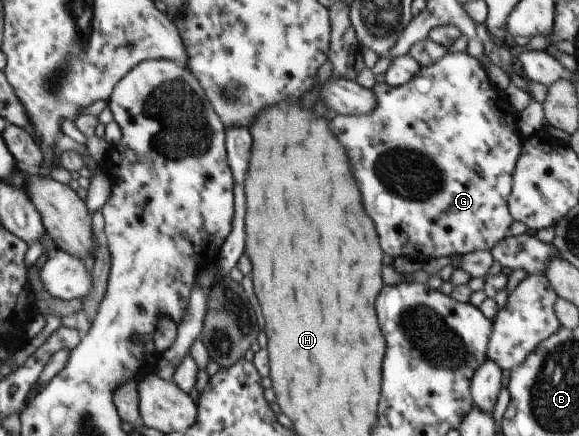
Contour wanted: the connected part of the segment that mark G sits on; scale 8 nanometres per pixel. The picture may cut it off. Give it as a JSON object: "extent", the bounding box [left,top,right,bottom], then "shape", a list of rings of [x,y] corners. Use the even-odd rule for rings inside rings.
{"extent":[334,52,520,262],"shape":[[[466,52],[445,53],[434,64],[420,67],[412,81],[399,87],[388,83],[374,83],[370,89],[377,98],[375,110],[367,115],[336,116],[334,118],[334,134],[342,138],[342,146],[350,150],[350,162],[354,162],[354,178],[358,178],[358,186],[362,186],[362,198],[366,198],[366,210],[370,210],[370,218],[378,222],[378,234],[382,234],[382,250],[390,258],[404,257],[423,262],[431,258],[456,257],[474,251],[490,251],[493,246],[509,236],[510,223],[513,220],[507,198],[511,193],[512,174],[520,157],[520,138],[514,126],[512,116],[508,116],[506,98],[500,96],[498,89],[486,78],[480,61]]]}

